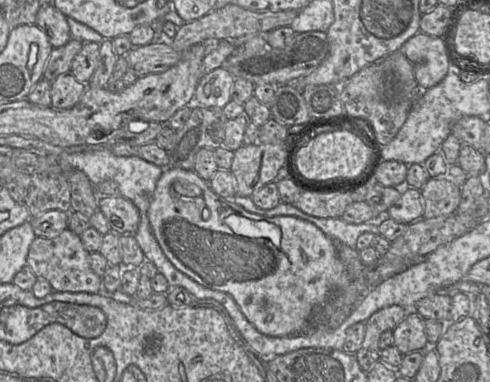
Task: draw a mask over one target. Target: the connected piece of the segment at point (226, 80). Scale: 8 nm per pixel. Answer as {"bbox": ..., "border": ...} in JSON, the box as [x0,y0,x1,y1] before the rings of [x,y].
{"bbox":[194,66,235,108],"border":[[[221,66],[202,76],[196,86],[194,103],[201,107],[223,108],[231,100],[235,78]]]}

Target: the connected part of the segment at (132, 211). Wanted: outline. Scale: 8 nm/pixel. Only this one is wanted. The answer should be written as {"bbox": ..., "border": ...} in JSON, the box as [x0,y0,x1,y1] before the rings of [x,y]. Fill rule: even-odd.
{"bbox":[98,197,140,235],"border":[[[99,197],[98,208],[107,218],[110,232],[117,235],[134,235],[139,227],[140,212],[129,199],[119,197]]]}

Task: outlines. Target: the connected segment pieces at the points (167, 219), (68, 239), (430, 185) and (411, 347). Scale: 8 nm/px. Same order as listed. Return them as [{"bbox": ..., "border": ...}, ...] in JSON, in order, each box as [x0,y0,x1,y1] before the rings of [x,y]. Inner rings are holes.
[{"bbox":[148,168,348,337],"border":[[[165,168],[161,177],[157,181],[156,188],[148,209],[149,223],[161,249],[170,262],[182,273],[202,285],[205,288],[220,291],[230,295],[247,320],[262,334],[272,337],[312,335],[317,331],[316,325],[320,322],[321,306],[327,299],[339,289],[345,289],[348,286],[348,272],[338,257],[335,242],[311,222],[302,220],[293,216],[275,216],[267,217],[260,214],[254,214],[246,211],[243,207],[233,202],[232,199],[225,199],[218,196],[210,188],[208,181],[202,179],[193,170],[180,168]],[[184,180],[197,185],[202,190],[204,206],[198,206],[186,198],[178,198],[172,195],[171,186],[174,181]]]},{"bbox":[27,229,102,294],"border":[[[66,229],[51,238],[36,237],[28,252],[27,265],[38,279],[47,280],[55,292],[97,294],[102,278],[91,269],[89,254],[80,236]]]},{"bbox":[420,176,461,219],"border":[[[447,176],[430,178],[420,190],[423,218],[433,219],[455,213],[461,201],[461,186]]]},{"bbox":[394,311,429,356],"border":[[[408,311],[406,317],[394,328],[394,346],[404,356],[411,352],[424,352],[429,348],[424,319],[416,311]]]}]

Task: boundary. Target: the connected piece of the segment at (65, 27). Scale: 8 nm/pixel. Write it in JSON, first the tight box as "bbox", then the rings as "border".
{"bbox":[36,4,72,48],"border":[[[53,4],[44,5],[39,9],[36,25],[47,33],[53,48],[64,46],[72,38],[67,16]]]}

